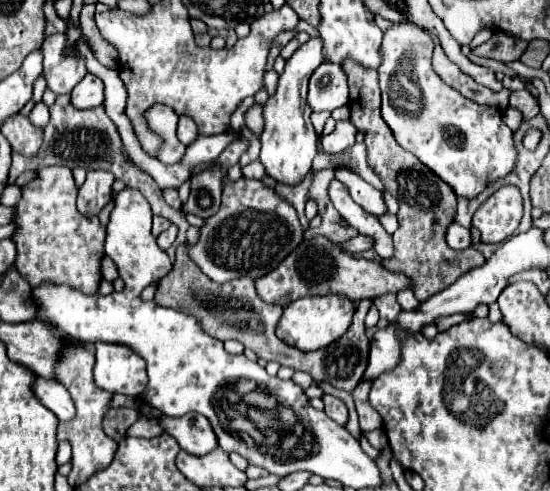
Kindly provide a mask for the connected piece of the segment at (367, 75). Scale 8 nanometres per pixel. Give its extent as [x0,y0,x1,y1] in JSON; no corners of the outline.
[343,60,485,302]

